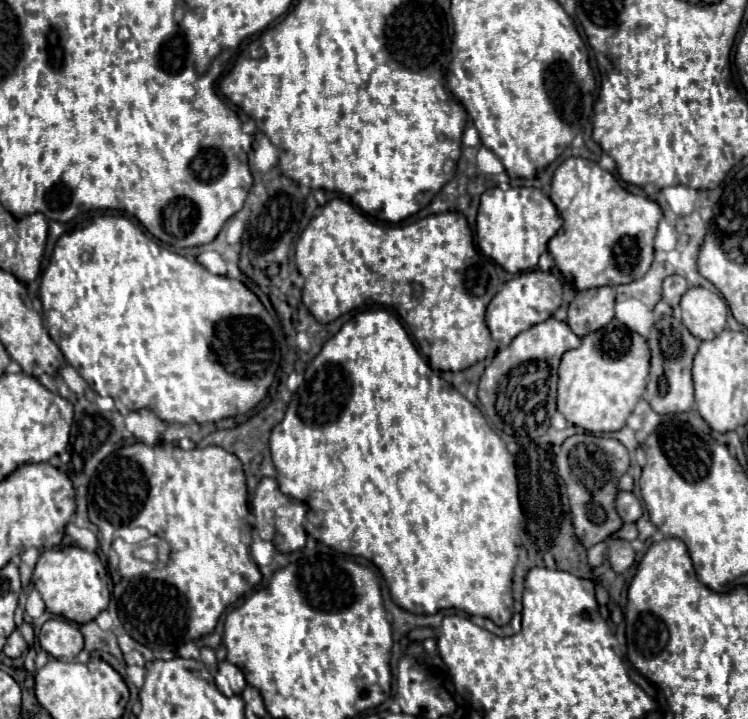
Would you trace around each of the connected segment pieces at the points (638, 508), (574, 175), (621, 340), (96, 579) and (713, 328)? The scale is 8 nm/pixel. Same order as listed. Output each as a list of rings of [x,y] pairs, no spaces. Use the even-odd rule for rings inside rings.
[[[618,492],[616,510],[624,522],[636,522],[642,516],[642,504],[632,492]]]
[[[576,156],[566,158],[556,168],[550,200],[556,204],[560,216],[564,218],[564,224],[560,232],[556,232],[556,236],[552,236],[552,240],[548,242],[548,252],[554,256],[556,268],[570,284],[574,284],[576,290],[626,284],[642,278],[648,272],[654,258],[654,236],[658,220],[662,218],[662,210],[656,200],[626,190],[608,170],[600,168],[598,162]]]
[[[612,320],[608,326],[584,336],[578,348],[564,352],[558,368],[558,410],[554,415],[560,414],[570,424],[584,428],[590,434],[616,432],[626,424],[636,402],[640,400],[646,388],[648,368],[650,368],[650,350],[646,340],[640,334],[624,328],[624,324],[620,324],[618,320]]]
[[[68,546],[66,550],[62,548],[52,548],[52,550],[44,550],[36,562],[34,568],[34,586],[40,592],[42,600],[46,602],[46,610],[58,616],[64,616],[66,620],[72,620],[76,624],[86,624],[92,622],[102,610],[106,610],[111,598],[110,579],[107,570],[102,565],[100,558],[96,552],[88,552],[80,546]]]
[[[694,286],[680,300],[682,324],[700,340],[716,338],[726,326],[728,306],[724,298],[712,290]]]

